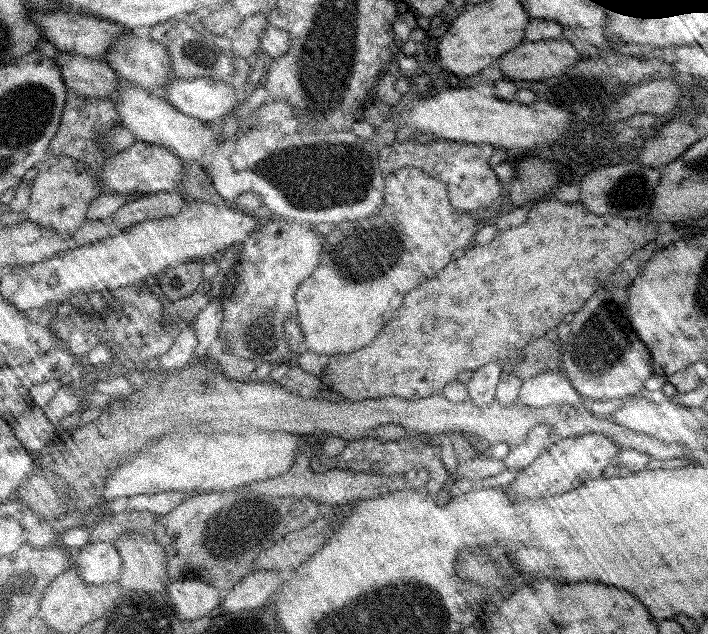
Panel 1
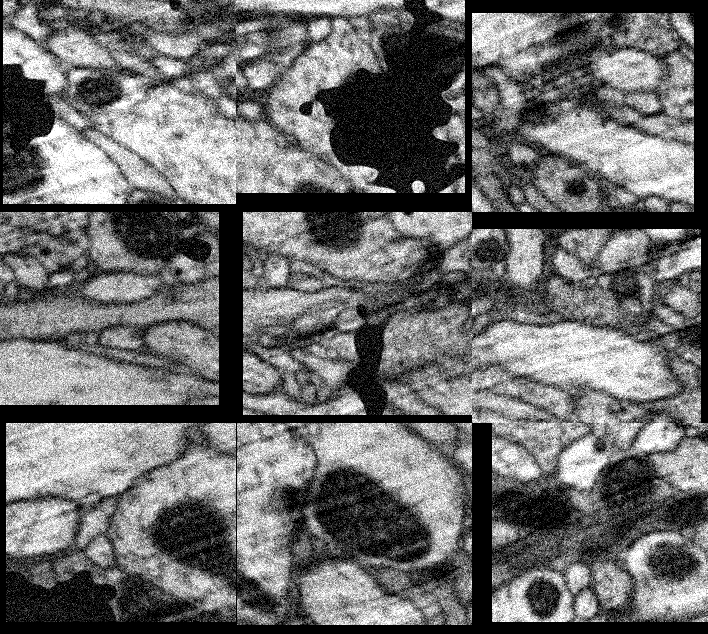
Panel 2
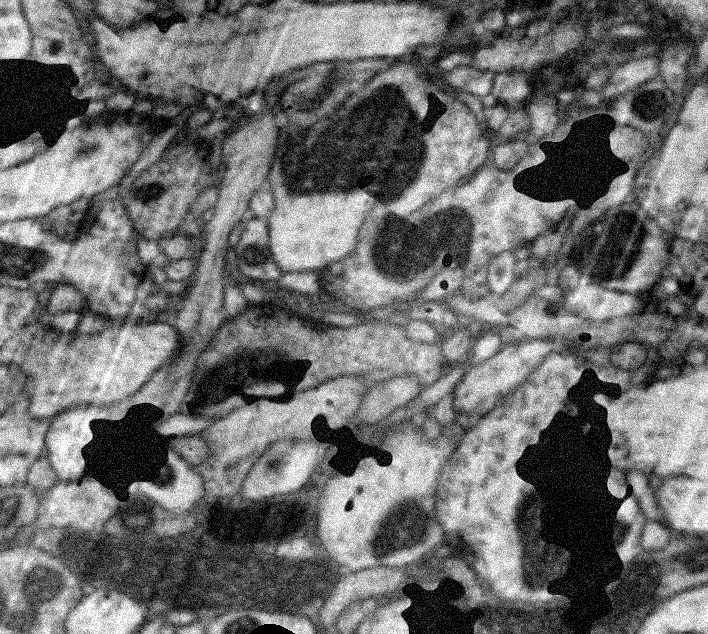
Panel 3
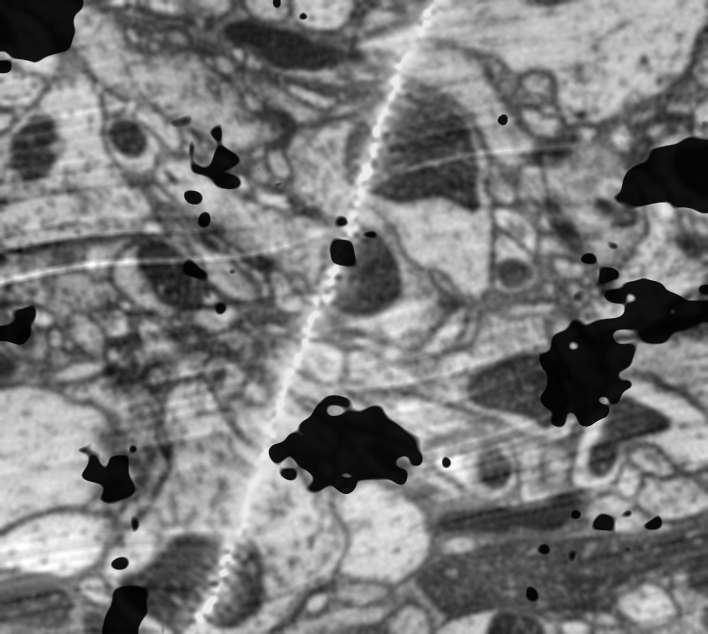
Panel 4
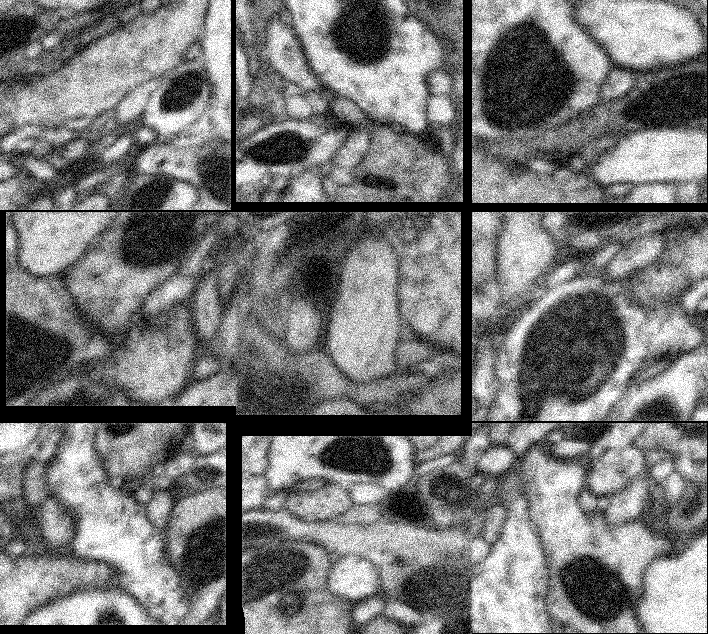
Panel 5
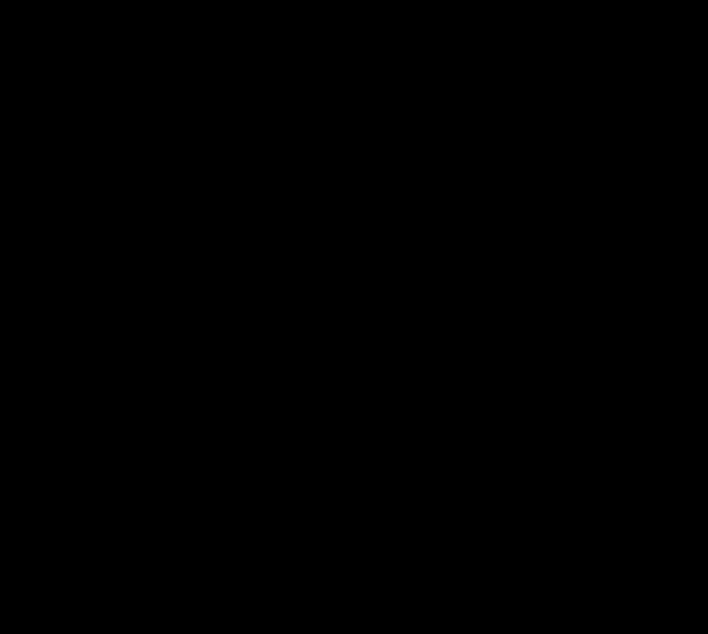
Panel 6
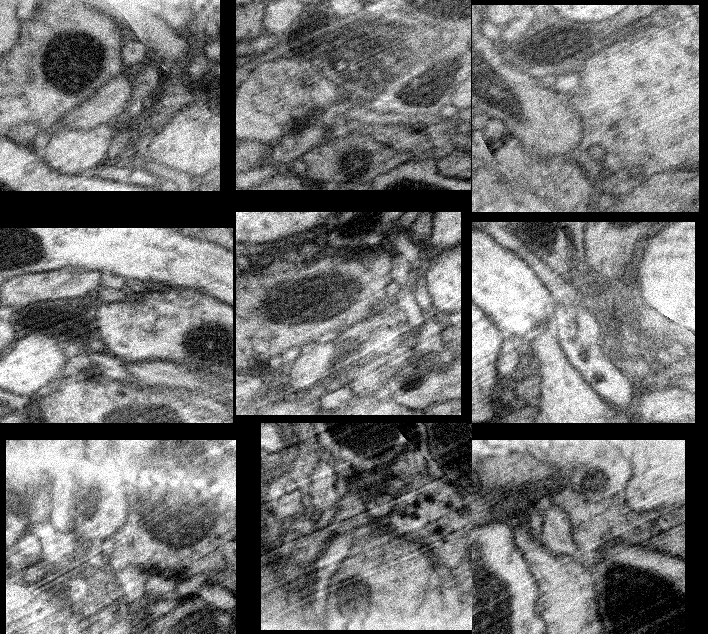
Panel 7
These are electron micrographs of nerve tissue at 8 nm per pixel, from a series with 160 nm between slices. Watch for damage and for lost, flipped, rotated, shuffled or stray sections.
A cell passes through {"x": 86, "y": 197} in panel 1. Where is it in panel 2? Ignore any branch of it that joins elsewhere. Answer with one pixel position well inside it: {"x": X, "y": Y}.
{"x": 678, "y": 99}

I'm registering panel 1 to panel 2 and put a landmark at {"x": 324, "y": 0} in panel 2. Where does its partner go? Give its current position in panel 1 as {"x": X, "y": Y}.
{"x": 425, "y": 126}

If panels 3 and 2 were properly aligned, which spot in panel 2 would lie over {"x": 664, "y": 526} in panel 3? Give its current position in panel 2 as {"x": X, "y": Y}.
{"x": 100, "y": 536}

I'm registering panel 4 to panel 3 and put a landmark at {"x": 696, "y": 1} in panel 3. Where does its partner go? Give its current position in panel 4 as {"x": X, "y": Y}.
{"x": 92, "y": 32}

